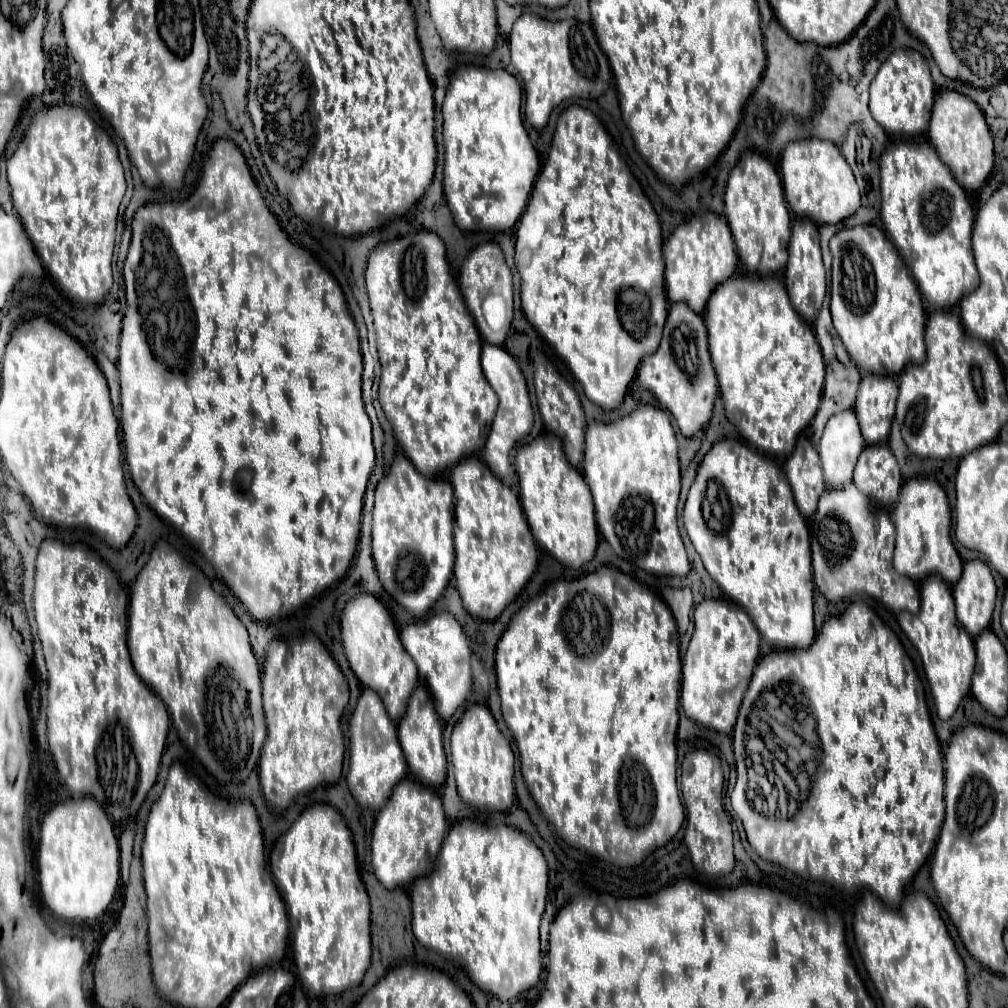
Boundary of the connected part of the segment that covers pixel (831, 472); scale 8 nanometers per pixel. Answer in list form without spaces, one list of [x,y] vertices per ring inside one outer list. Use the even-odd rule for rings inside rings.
[[[854,410],[834,414],[828,420],[822,440],[818,444],[818,454],[822,460],[822,470],[828,488],[844,486],[852,480],[856,458],[862,448],[864,438],[860,434]]]

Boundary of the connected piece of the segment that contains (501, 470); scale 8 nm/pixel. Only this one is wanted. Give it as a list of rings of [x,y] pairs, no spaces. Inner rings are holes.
[[[484,344],[482,346],[482,370],[484,376],[488,380],[488,384],[492,386],[492,390],[496,392],[500,406],[486,442],[486,464],[490,466],[490,470],[508,486],[516,484],[516,476],[510,464],[510,450],[514,448],[516,440],[524,438],[530,434],[532,430],[532,402],[528,396],[528,386],[524,380],[524,374],[520,372],[516,360],[502,348],[502,346],[492,346],[492,344]]]

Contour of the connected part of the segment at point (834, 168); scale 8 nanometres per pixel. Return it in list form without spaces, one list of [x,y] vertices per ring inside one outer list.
[[[818,138],[788,142],[782,152],[780,174],[784,194],[792,212],[800,218],[812,218],[812,222],[816,222],[818,226],[842,222],[860,206],[860,190],[854,174],[834,142]]]

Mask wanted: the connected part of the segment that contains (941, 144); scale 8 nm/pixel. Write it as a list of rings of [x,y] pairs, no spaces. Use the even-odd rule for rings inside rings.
[[[942,90],[934,100],[928,140],[936,146],[940,158],[948,164],[964,190],[978,190],[984,184],[994,166],[992,134],[988,130],[984,114],[976,106],[976,102],[972,102],[972,98],[956,90]]]

